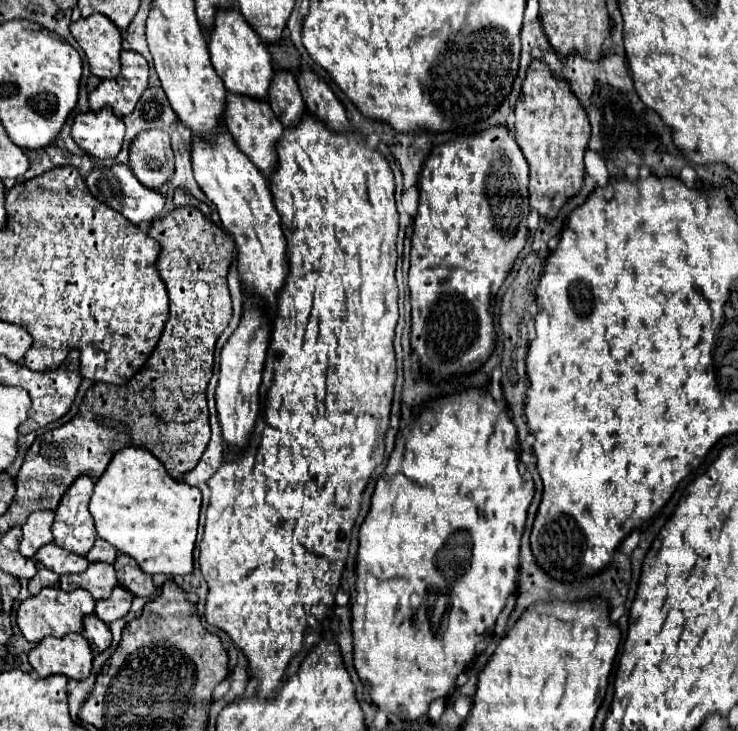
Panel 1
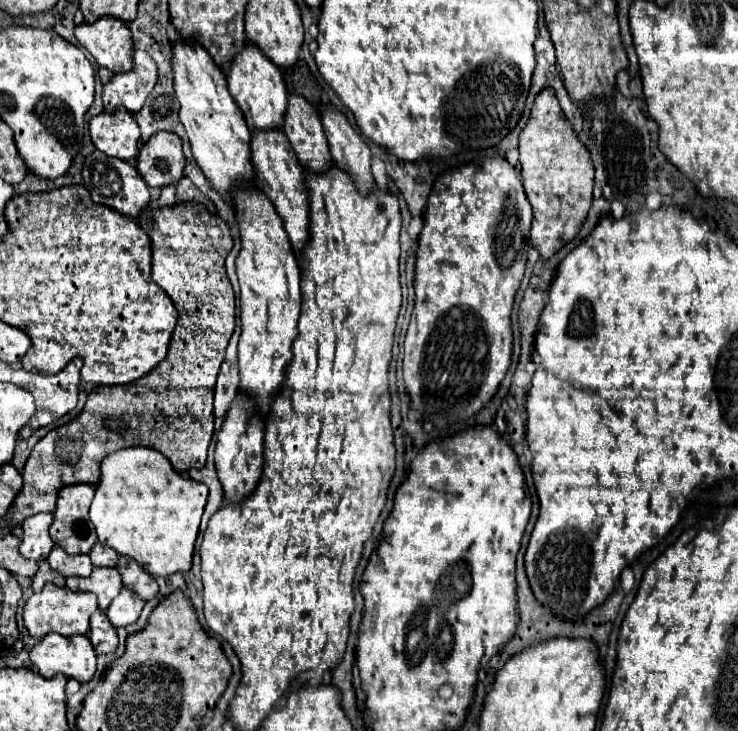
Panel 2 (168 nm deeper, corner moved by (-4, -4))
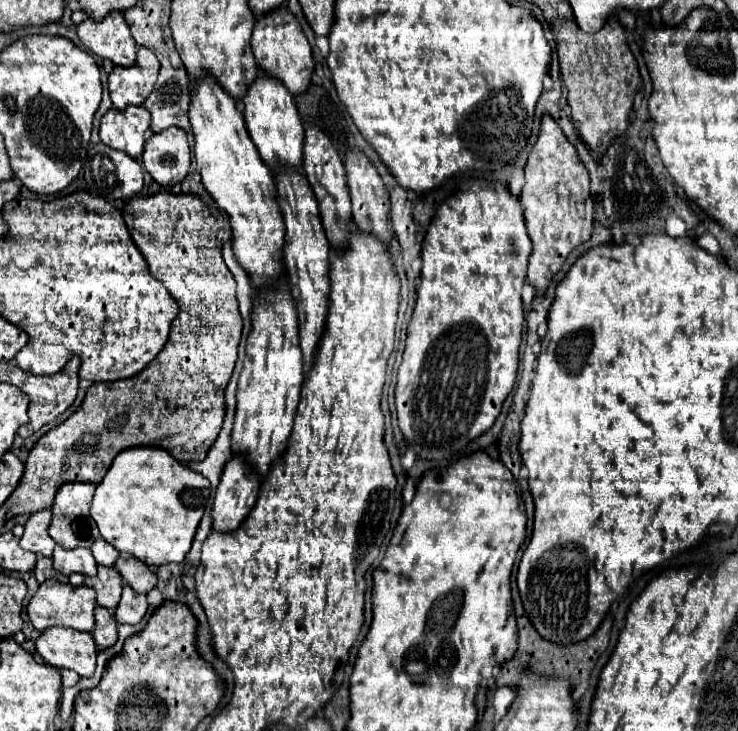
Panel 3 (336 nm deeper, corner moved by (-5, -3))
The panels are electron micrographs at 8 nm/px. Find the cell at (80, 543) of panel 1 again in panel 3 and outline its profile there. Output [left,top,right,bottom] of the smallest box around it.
[48,482,100,550]

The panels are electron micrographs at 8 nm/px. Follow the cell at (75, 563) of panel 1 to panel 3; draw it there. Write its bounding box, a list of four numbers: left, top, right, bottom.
[54,546,96,576]

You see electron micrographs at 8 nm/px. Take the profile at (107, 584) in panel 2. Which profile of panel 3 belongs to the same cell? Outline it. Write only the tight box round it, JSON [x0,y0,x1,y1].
[70,566,124,612]

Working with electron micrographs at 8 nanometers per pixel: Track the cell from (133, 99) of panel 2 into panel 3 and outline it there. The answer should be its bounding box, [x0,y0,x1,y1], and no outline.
[108,48,160,110]

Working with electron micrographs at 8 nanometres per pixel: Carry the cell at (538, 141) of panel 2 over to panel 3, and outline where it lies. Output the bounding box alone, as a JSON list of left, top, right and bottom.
[520,114,594,294]

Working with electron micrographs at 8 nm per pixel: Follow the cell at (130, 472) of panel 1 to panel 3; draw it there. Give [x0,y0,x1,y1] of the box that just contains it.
[90,448,210,568]

